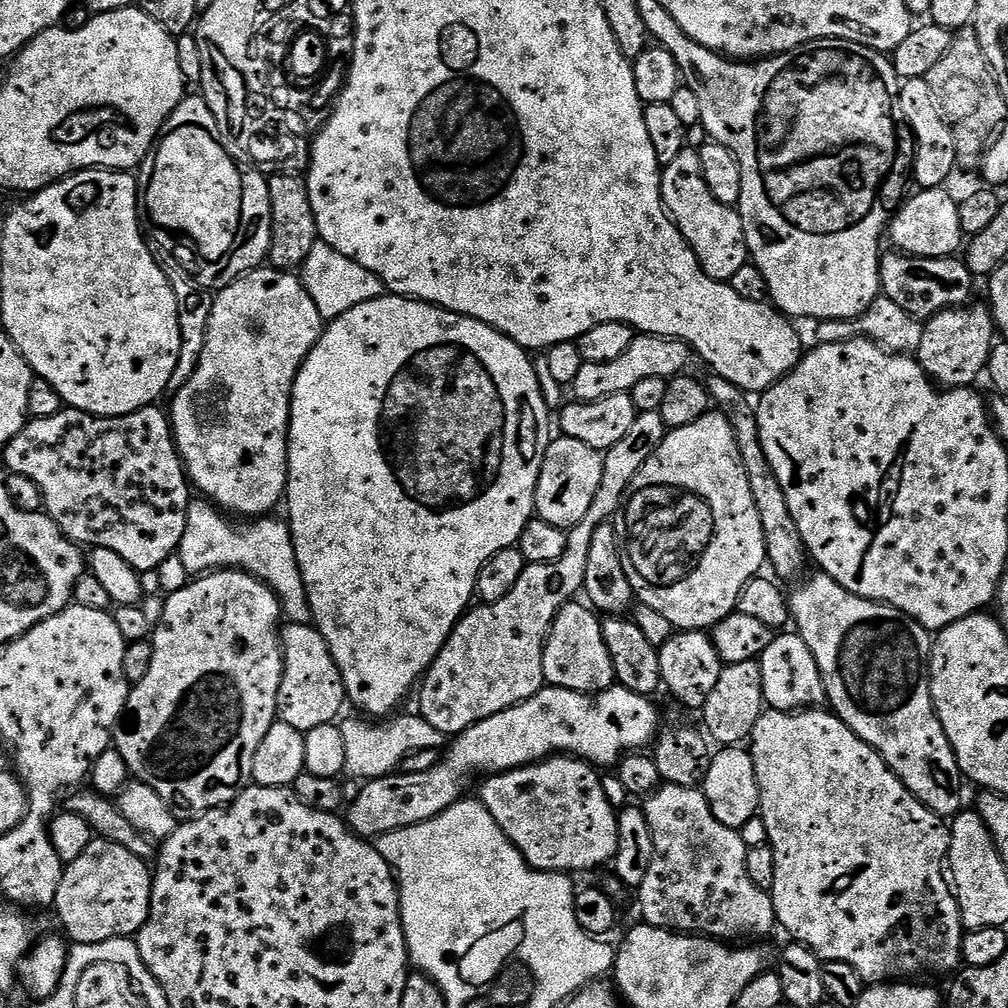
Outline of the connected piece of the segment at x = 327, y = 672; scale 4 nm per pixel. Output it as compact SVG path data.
M289 623L282 632L282 647L284 650L284 677L282 686L278 690L278 706L276 707L279 723L294 726L294 730L303 733L314 730L314 726L326 726L333 723L337 719L335 716L346 708L346 697L342 674L330 654L328 643L320 637L320 633L316 631L315 627Z

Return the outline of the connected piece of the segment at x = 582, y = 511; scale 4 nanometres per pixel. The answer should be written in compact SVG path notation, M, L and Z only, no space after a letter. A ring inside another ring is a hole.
M563 434L557 437L549 443L540 467L535 515L554 526L571 530L586 518L586 510L590 510L594 494L598 494L598 486L602 486L604 458L596 449L586 446L586 442L578 442Z

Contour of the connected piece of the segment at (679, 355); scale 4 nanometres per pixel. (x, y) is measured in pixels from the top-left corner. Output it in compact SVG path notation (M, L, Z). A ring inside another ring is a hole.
M647 334L633 335L630 347L626 349L614 362L590 362L578 370L574 382L570 386L575 399L579 402L598 402L604 396L613 396L623 392L631 393L642 378L662 378L671 380L672 377L681 375L688 364L690 349L681 340L671 340L668 336L650 336Z

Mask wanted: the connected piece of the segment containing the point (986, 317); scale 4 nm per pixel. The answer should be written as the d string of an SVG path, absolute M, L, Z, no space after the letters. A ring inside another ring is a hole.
M969 302L962 308L944 308L923 321L922 342L918 342L914 358L929 380L941 389L967 388L985 375L998 329L991 307L984 302L976 303Z

